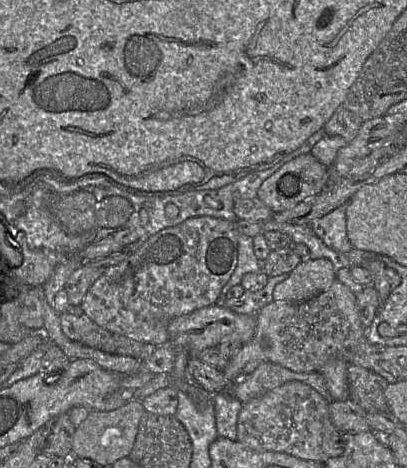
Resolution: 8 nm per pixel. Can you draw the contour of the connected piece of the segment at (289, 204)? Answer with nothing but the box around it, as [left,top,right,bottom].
[257,153,329,213]

